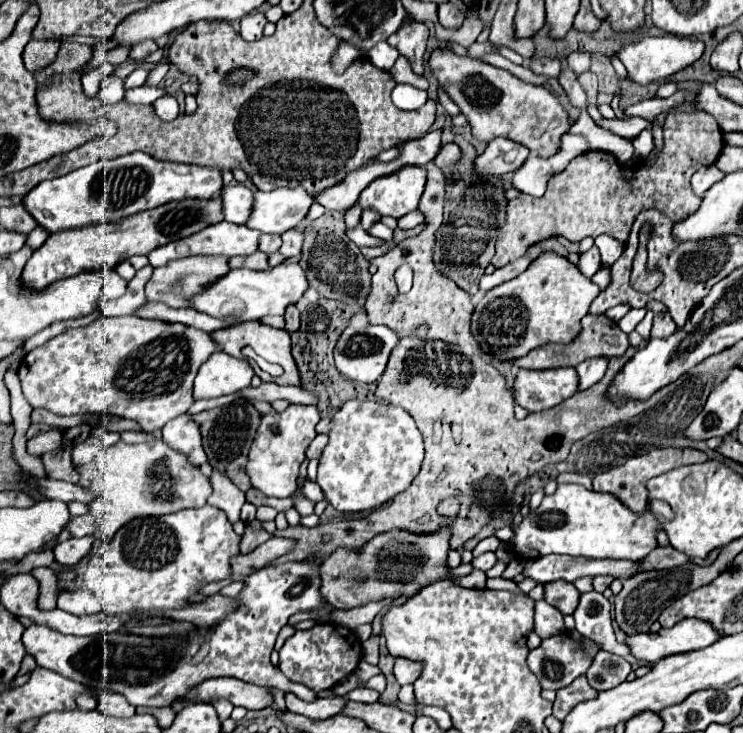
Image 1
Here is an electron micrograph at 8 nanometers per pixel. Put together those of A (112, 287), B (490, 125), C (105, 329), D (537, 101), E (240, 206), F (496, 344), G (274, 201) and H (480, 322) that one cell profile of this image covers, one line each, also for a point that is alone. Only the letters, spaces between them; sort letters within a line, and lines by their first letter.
A
B D
C
E
F H
G

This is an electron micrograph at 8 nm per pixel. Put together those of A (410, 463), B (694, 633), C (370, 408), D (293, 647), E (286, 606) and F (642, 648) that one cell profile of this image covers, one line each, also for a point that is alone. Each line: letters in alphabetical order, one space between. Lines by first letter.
A C
B F
D
E

